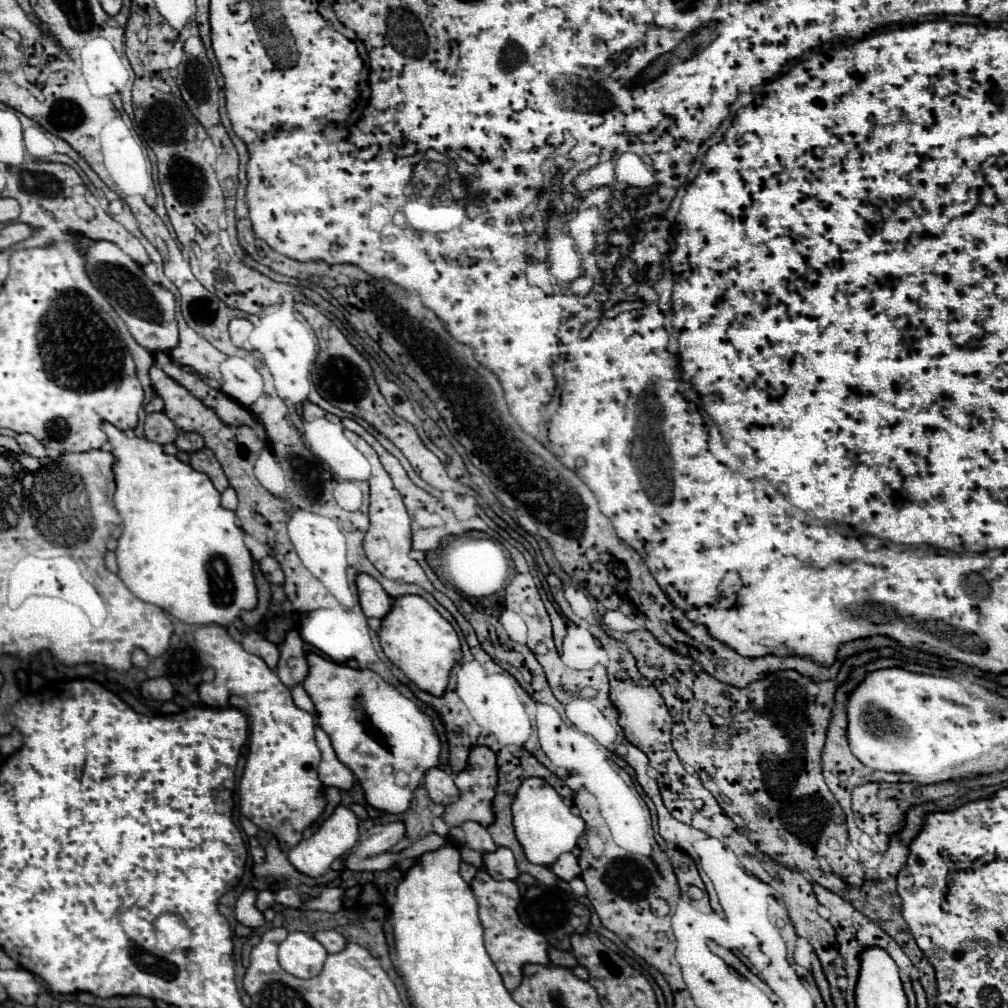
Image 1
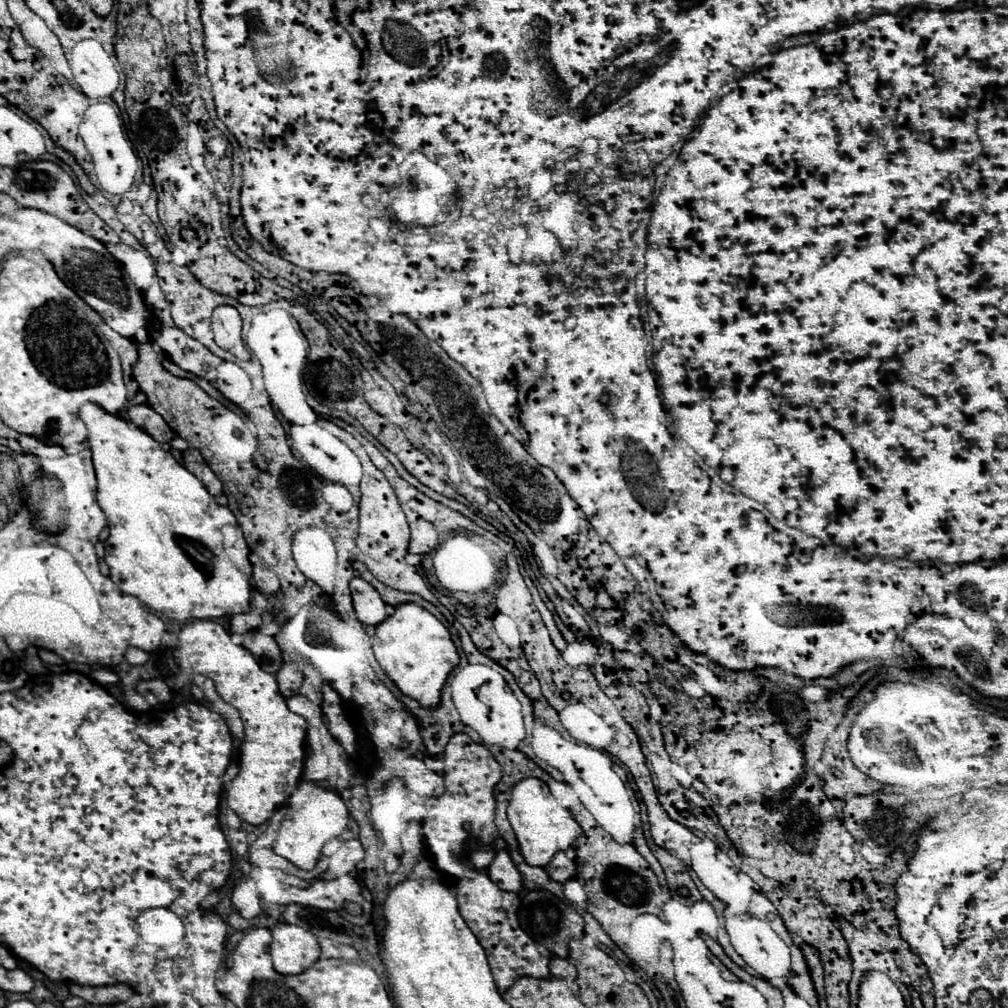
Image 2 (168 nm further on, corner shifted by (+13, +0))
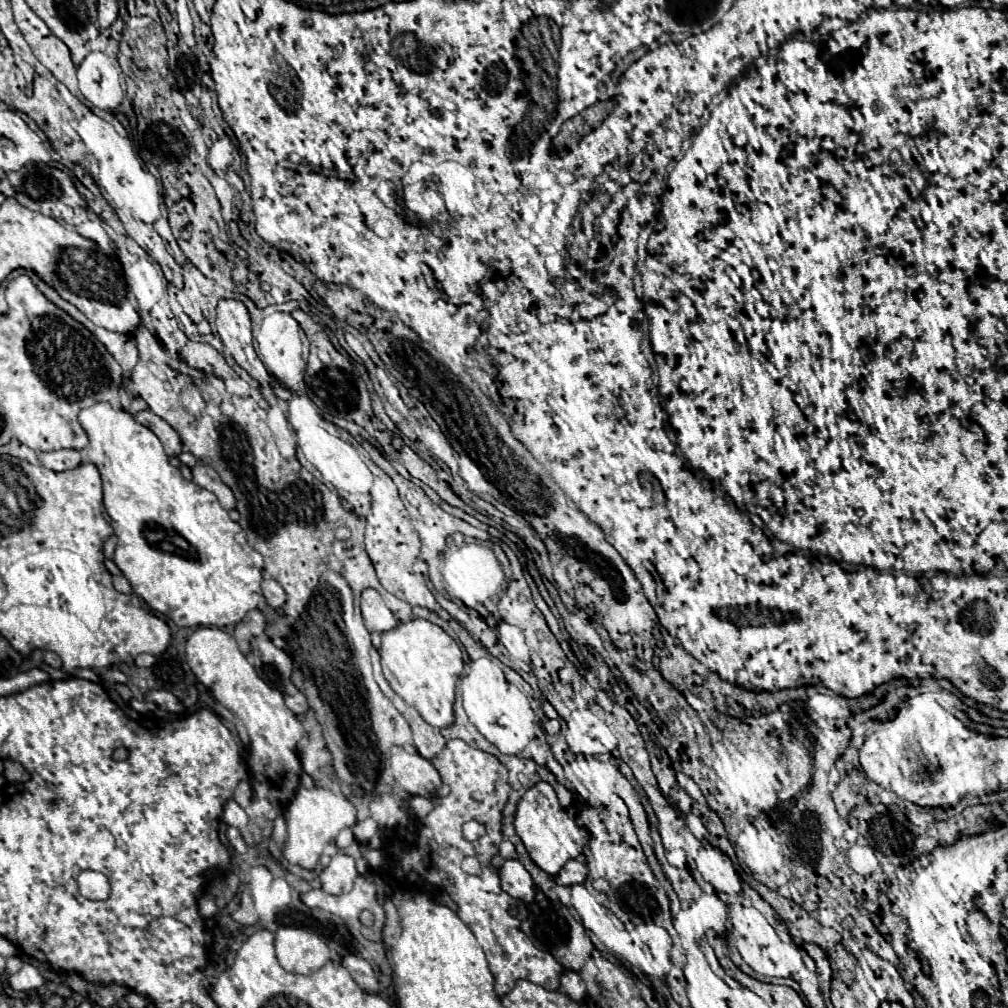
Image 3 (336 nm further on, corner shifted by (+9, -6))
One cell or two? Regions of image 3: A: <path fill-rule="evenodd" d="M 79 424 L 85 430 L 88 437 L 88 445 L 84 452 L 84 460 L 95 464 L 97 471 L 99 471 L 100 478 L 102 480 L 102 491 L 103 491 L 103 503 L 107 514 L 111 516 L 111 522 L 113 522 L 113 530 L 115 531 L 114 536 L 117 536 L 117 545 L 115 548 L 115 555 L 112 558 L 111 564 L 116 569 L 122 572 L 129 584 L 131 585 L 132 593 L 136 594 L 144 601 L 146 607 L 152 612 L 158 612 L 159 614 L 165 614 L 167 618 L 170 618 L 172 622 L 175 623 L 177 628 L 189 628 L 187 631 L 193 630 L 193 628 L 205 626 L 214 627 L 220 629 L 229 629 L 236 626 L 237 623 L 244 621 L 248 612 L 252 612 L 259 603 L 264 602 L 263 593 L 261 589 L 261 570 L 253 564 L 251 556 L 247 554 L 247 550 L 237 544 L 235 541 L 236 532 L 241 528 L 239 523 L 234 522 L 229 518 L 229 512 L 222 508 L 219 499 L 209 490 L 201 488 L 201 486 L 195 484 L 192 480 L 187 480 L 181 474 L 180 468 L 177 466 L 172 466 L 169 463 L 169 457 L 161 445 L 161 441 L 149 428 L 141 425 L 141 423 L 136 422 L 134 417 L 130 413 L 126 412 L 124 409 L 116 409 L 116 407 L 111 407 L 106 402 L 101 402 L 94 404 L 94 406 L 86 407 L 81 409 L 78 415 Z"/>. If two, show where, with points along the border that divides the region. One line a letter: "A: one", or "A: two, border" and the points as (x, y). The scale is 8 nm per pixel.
A: one

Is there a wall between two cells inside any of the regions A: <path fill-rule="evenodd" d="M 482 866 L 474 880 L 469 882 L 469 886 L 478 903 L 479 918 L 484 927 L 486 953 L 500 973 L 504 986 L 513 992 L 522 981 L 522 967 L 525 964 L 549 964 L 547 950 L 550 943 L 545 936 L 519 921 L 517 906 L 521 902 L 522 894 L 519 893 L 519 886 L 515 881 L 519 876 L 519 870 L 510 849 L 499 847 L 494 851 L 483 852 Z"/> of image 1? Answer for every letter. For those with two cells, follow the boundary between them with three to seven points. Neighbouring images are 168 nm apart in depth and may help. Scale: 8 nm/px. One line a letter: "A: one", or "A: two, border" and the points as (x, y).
A: two, border (482, 869), (495, 879), (512, 879), (514, 881)

